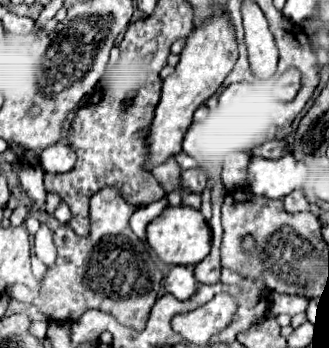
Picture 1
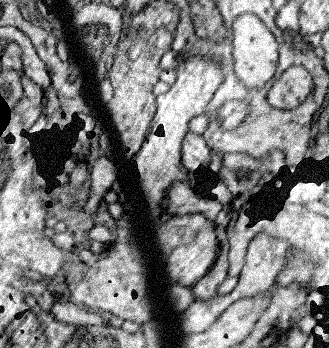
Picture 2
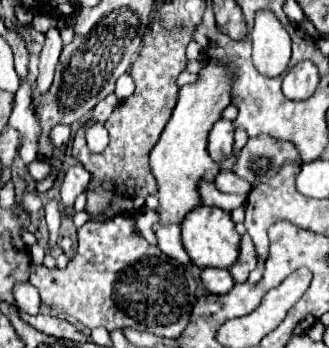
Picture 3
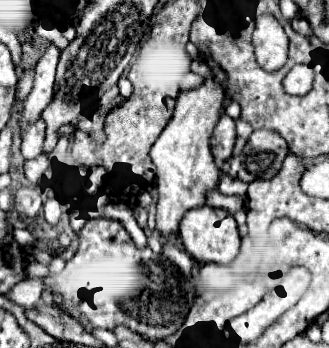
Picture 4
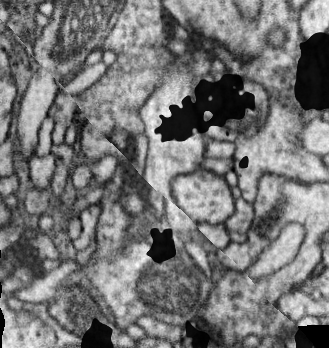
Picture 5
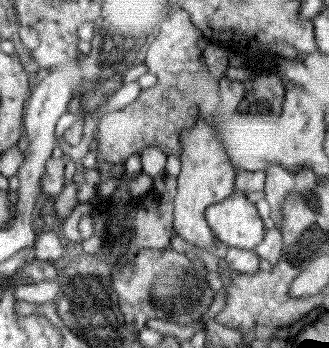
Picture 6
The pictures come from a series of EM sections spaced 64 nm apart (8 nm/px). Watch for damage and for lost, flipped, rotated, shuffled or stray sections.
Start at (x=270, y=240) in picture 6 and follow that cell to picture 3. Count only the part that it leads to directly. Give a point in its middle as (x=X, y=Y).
(x=248, y=260)

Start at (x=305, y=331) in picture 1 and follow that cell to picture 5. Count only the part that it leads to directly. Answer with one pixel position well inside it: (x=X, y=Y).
(x=328, y=281)

